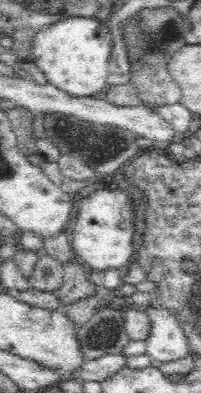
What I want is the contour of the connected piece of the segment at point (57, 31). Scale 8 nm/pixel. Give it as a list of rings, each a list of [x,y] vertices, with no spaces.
[[[69,17],[54,22],[35,34],[28,52],[29,60],[43,72],[47,83],[69,96],[100,97],[107,89],[108,62],[112,36],[105,21]]]

